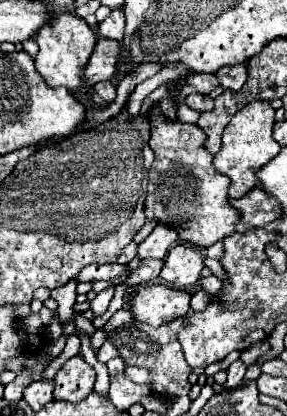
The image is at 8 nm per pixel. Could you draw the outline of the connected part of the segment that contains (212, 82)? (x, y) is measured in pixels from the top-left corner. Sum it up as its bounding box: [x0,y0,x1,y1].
[188,74,218,94]

